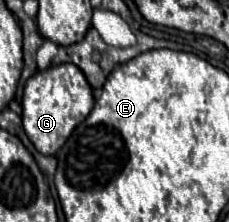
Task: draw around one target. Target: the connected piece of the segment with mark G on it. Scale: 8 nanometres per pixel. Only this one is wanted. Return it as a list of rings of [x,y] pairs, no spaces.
[[[59,64],[59,66],[49,66],[47,70],[39,70],[27,80],[23,92],[21,106],[23,106],[25,134],[41,154],[53,156],[71,136],[75,126],[89,116],[93,104],[95,98],[91,86],[85,80],[81,68],[77,68],[75,64]]]

